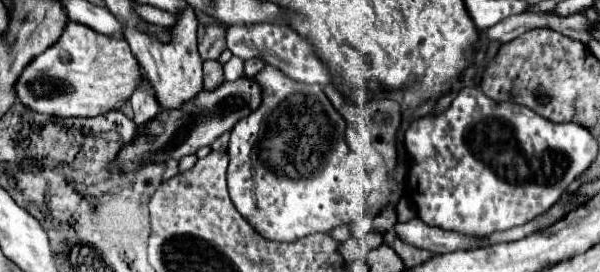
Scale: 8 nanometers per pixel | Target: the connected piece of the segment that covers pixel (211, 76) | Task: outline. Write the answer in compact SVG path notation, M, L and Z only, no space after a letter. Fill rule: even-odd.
M204 61L204 89L212 91L222 83L222 65L218 61Z

